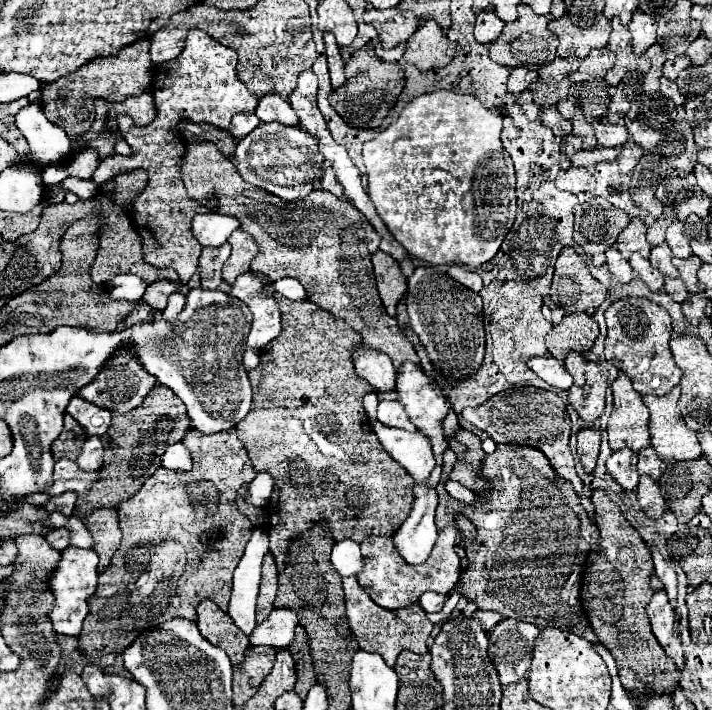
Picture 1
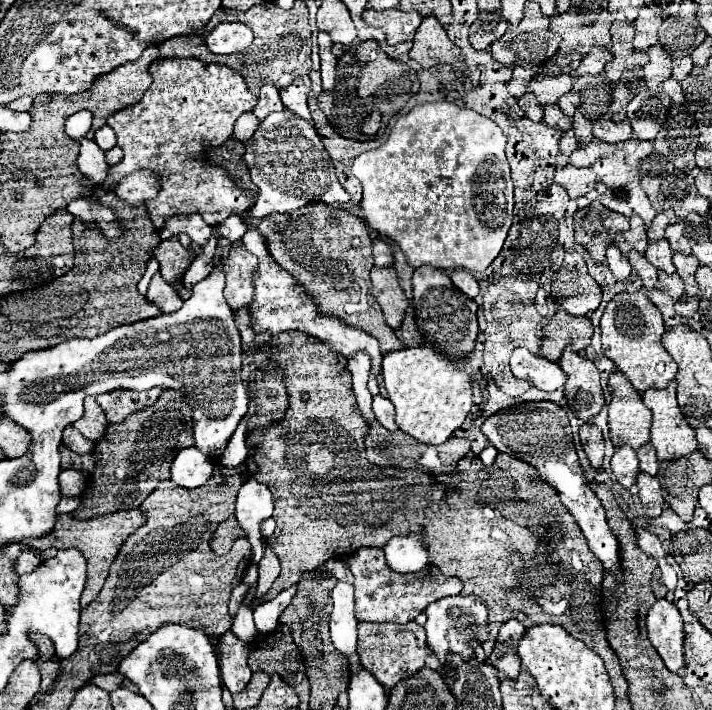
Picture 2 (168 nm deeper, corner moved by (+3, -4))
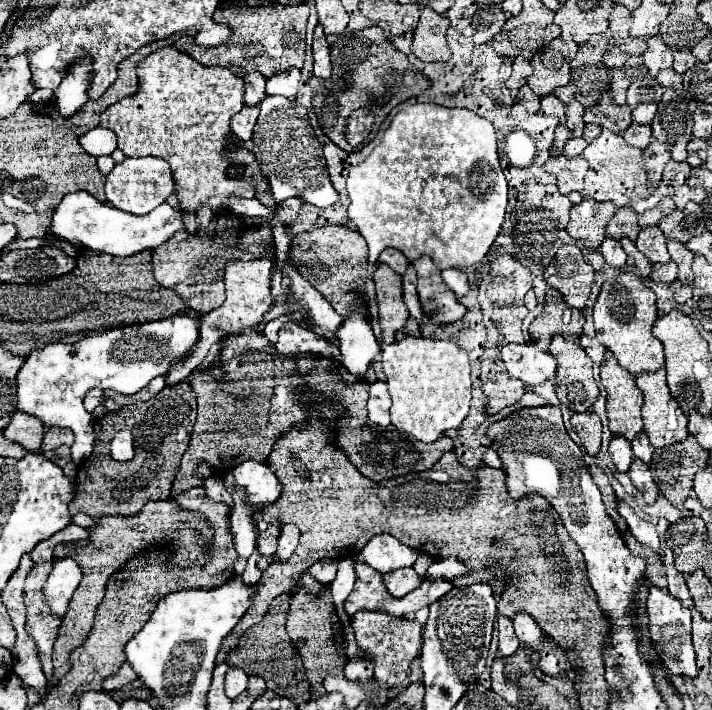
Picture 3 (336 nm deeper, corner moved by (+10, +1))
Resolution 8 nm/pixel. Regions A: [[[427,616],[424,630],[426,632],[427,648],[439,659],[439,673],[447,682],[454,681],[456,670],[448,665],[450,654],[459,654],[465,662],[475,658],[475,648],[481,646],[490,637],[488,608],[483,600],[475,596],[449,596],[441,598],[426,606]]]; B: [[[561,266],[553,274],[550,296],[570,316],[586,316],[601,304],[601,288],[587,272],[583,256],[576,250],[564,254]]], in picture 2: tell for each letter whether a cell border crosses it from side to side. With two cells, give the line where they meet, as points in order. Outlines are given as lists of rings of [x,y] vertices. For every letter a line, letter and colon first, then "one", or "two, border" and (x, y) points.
A: one
B: one

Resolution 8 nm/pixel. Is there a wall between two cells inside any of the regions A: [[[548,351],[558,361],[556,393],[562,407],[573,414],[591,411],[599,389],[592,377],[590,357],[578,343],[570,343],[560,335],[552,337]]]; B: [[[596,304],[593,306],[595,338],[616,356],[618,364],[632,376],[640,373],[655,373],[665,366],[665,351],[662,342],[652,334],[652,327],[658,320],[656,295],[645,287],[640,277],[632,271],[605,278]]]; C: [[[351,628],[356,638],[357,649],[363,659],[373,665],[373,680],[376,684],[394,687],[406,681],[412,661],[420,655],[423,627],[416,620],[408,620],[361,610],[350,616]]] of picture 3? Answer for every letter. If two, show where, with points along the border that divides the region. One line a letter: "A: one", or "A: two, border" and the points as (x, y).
A: one
B: one
C: one

